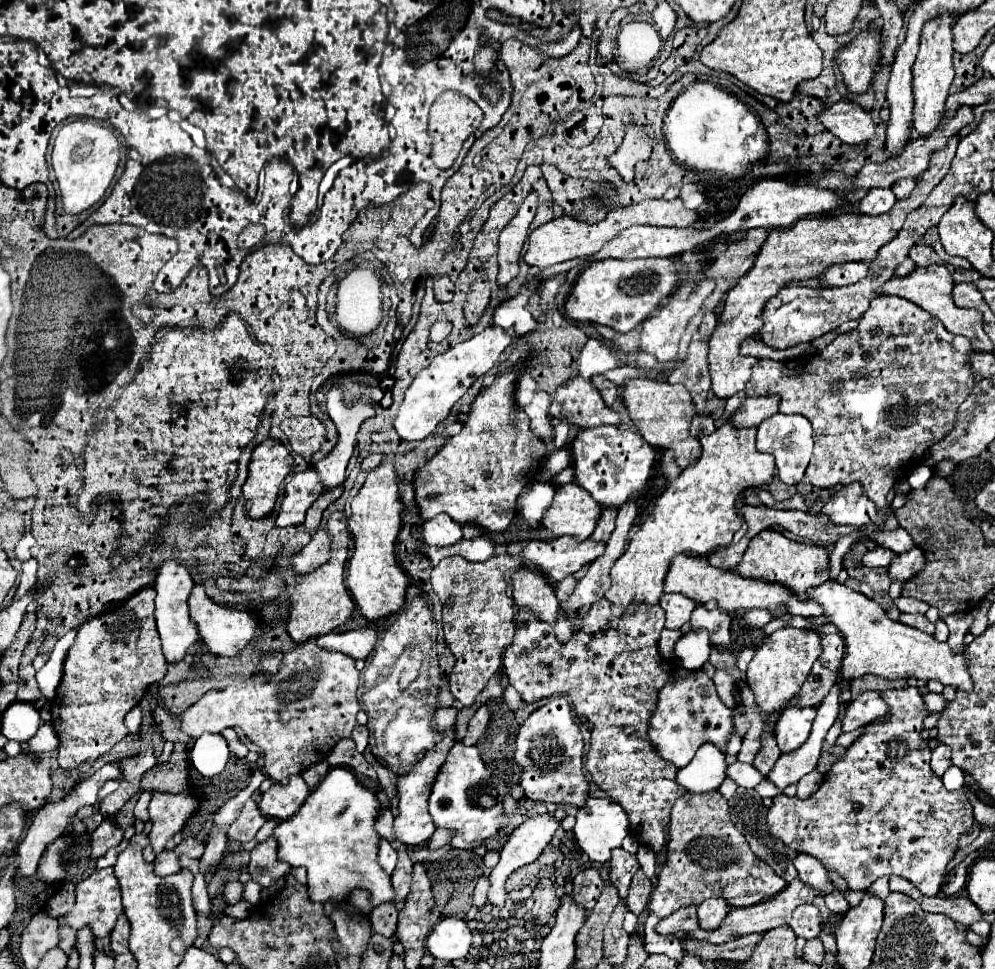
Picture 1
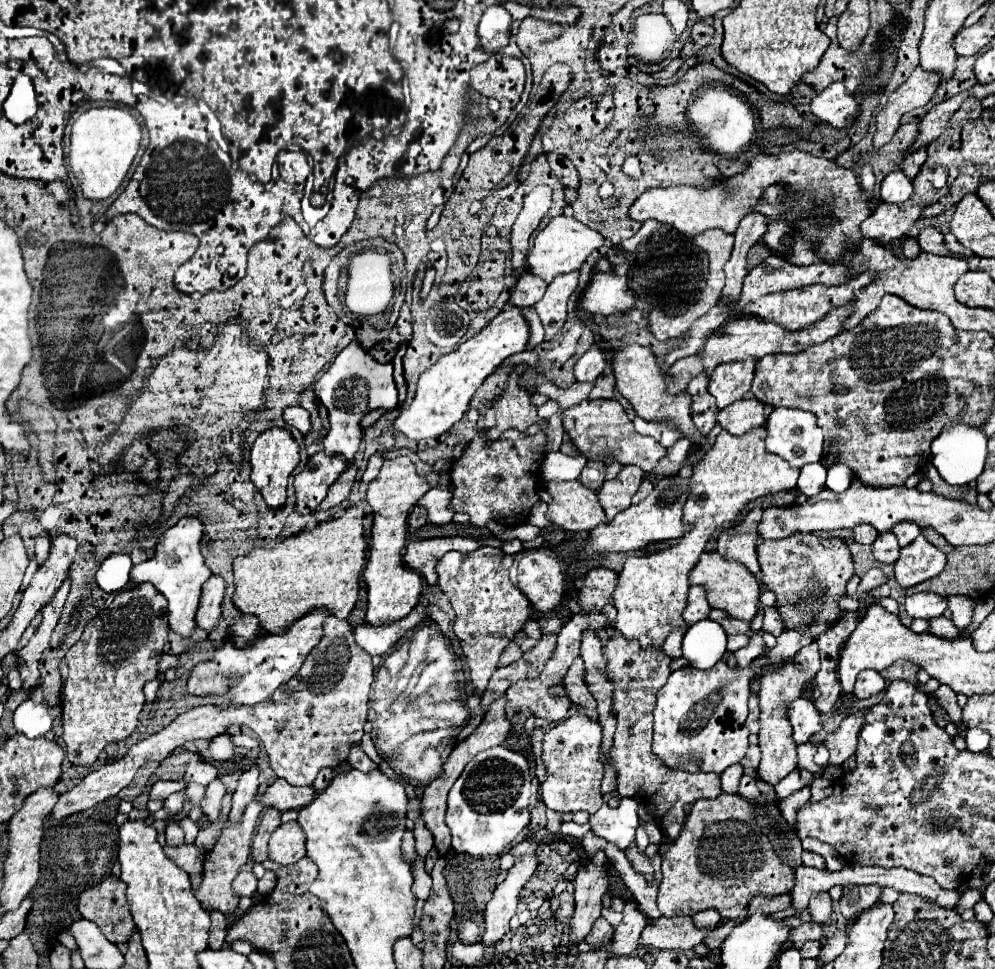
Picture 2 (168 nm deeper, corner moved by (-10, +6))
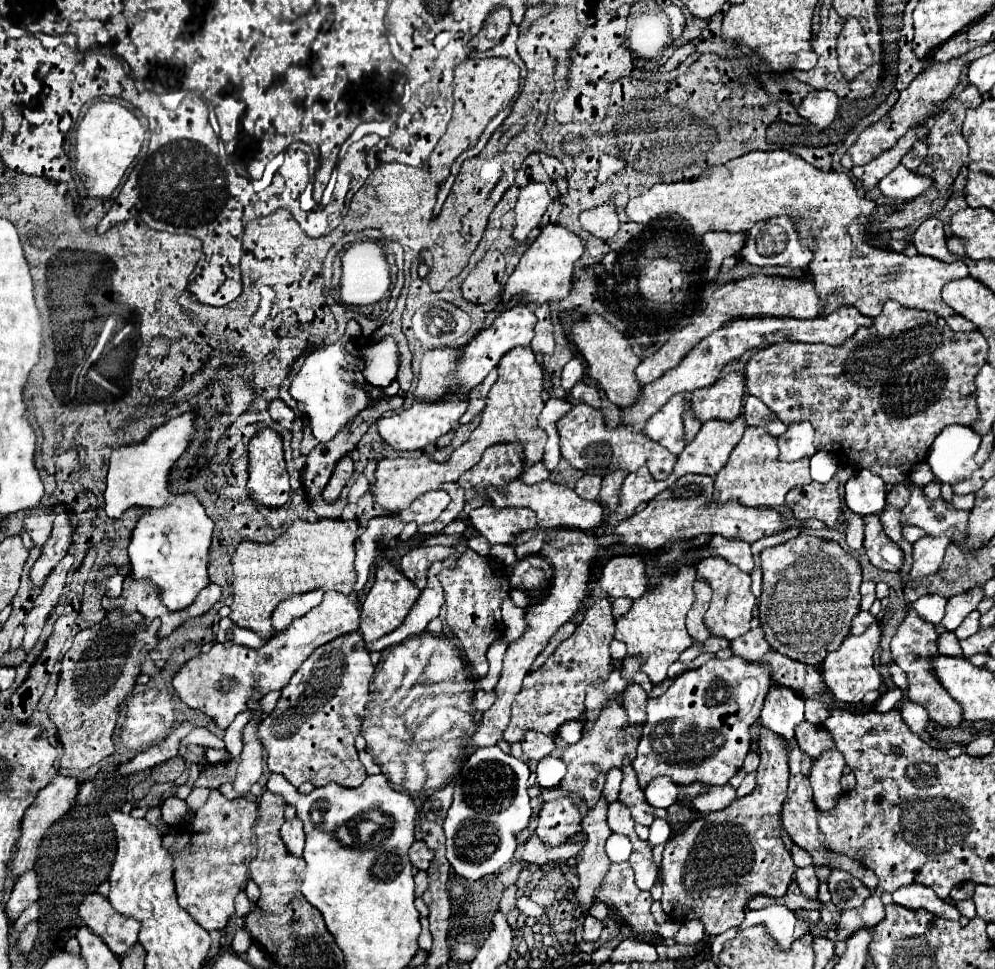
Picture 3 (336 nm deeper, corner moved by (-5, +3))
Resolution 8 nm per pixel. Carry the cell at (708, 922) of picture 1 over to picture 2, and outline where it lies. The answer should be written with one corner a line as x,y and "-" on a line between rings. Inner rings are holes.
710,908
710,910
704,910
704,912
698,912
694,916
694,924
700,926
700,928
708,928
708,926
716,926
722,922
722,916
718,910

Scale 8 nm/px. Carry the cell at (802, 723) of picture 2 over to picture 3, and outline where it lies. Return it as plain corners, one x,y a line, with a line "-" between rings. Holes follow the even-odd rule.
771,685
761,709
761,725
785,739
795,739
795,727
803,721
803,699
787,687

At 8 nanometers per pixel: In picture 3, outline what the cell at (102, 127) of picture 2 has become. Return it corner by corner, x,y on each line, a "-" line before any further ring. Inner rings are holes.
99,101
89,107
77,127
77,175
85,181
91,197
109,197
121,183
125,171
141,151
145,127
123,105
113,101

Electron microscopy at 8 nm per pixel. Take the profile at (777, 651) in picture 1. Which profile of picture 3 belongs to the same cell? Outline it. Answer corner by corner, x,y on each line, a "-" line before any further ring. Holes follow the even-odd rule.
761,727
759,757
761,757
761,765
757,769
757,787
751,795
735,799
723,811
709,813
695,819
681,835
669,839
669,845
665,845
665,851
663,851
663,861
661,861
663,911
669,915
671,921
677,921
677,923
699,919
705,927
705,933
711,937
721,935
731,927
739,927
745,917
747,903
755,895
783,897
789,883
793,881
795,863
783,845
781,823
779,823
783,801
787,797
787,779
789,779
785,739

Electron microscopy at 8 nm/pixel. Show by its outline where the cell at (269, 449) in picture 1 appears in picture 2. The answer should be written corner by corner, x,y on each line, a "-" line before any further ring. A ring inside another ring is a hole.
272,428
262,432
250,452
250,464
252,464
252,474
250,480
254,482
254,486
258,488
258,492
262,494
264,502
270,508
280,508
286,502
286,484
288,484
288,476
292,474
292,470
298,466
300,462
300,448
296,444
296,440
292,438
292,434
286,428

